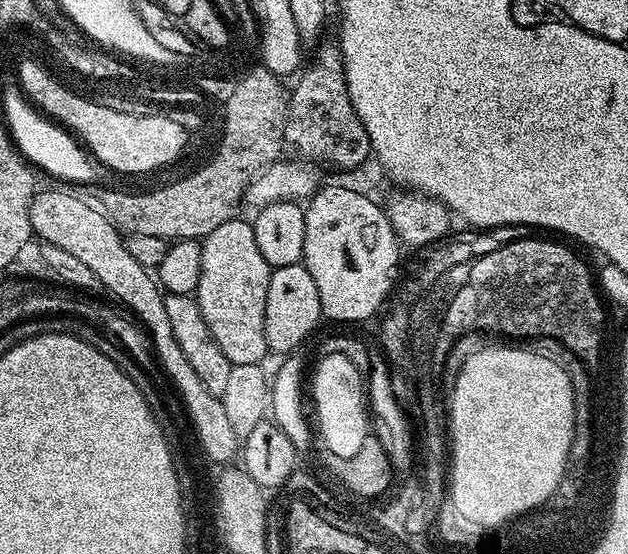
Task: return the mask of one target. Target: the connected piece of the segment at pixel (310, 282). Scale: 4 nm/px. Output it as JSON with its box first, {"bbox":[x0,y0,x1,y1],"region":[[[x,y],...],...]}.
{"bbox":[265,263,322,355],"region":[[[301,263],[273,269],[269,274],[265,308],[265,334],[270,350],[280,355],[300,350],[297,348],[308,339],[309,332],[322,321],[319,291],[315,291],[315,279],[311,279],[311,271],[307,271]]]}

